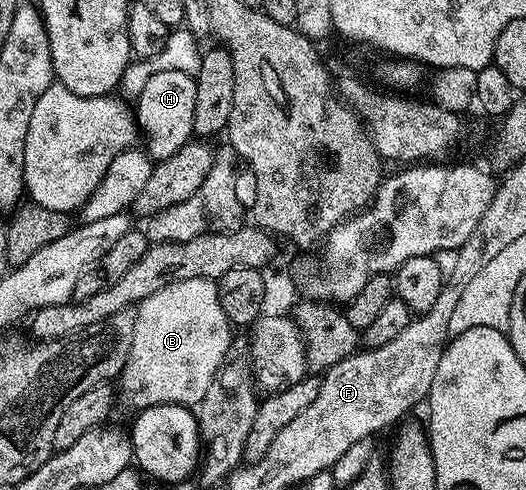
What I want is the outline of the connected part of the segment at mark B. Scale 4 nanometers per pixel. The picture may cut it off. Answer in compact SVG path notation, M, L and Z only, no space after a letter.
M201 277L173 281L165 285L165 289L157 289L157 293L145 297L134 308L134 312L133 345L123 371L117 377L118 402L135 407L136 412L166 403L198 405L205 393L209 393L209 385L213 385L213 377L223 368L229 355L227 350L231 347L233 324L225 317L225 309L221 309L218 282Z

